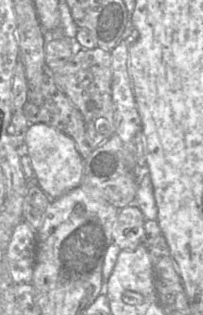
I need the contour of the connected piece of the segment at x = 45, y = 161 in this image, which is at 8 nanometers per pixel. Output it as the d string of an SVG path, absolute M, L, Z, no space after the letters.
M44 123L29 125L24 141L24 153L31 158L37 184L55 200L81 185L84 175L84 159L72 138Z

